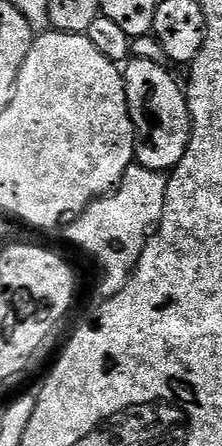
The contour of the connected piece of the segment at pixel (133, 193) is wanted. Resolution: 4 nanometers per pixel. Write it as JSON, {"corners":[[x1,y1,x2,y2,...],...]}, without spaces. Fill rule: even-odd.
{"corners":[[135,162,125,171,116,190,94,200,64,229,65,236,71,243,78,244,83,251,90,252,101,263,101,268,105,271,105,281,101,288,106,297,115,295,133,275,133,267,137,264,145,241,161,221,166,190,166,173,147,170,142,164]]}

